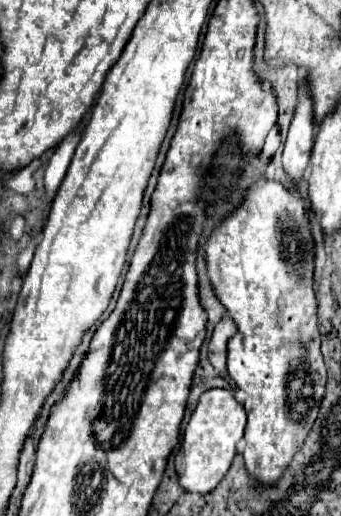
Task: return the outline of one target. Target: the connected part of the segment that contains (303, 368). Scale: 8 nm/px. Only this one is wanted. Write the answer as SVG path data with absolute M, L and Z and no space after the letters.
M263 176L257 178L253 182L253 186L247 190L243 202L217 228L213 228L211 236L205 242L205 262L207 262L209 284L215 292L215 296L227 308L229 318L237 324L237 332L227 342L227 372L235 380L239 390L243 390L247 394L245 410L247 410L249 420L247 420L247 428L245 428L245 450L243 450L245 466L247 466L249 476L257 478L259 482L269 484L269 482L275 482L275 478L279 478L285 472L285 466L289 466L293 454L301 448L301 442L305 442L305 438L307 438L317 414L319 414L321 398L323 398L323 392L325 392L325 364L323 364L323 356L321 356L321 336L319 336L319 328L317 328L317 300L315 300L315 290L313 290L315 244L313 244L313 234L311 234L311 222L309 222L309 216L307 216L307 208L303 204L303 198L301 198L299 190L295 186L285 186L283 182L277 182L277 180L269 180L269 178L263 178Z

